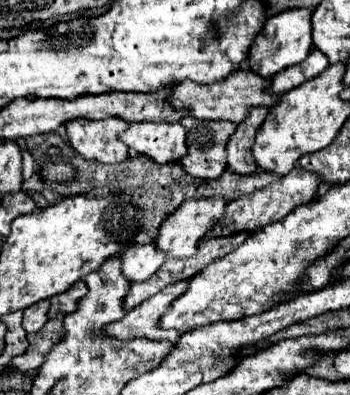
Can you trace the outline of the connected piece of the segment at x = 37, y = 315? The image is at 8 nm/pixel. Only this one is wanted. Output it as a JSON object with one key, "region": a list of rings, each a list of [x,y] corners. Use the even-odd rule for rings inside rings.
{"region":[[[44,301],[44,303],[36,303],[36,307],[28,307],[28,311],[24,311],[24,329],[28,333],[38,333],[46,321],[48,321],[48,309],[50,309],[50,303]]]}

